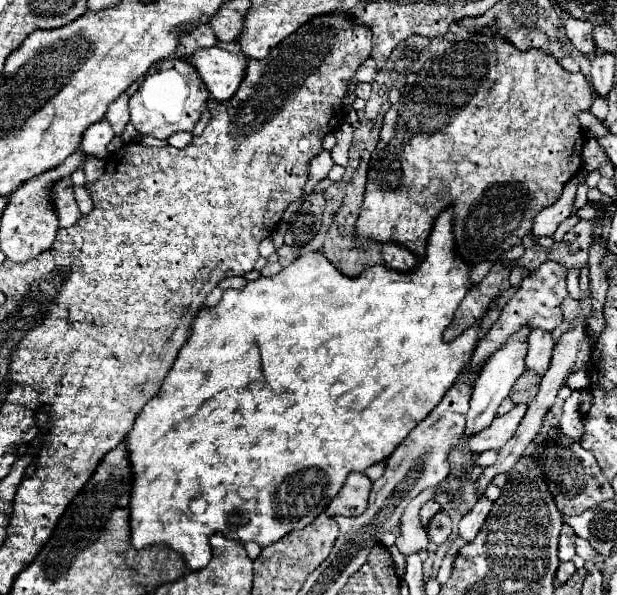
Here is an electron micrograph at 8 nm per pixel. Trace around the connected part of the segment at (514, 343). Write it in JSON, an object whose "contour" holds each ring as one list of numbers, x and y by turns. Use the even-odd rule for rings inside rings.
{"contour":[[521,328,521,332,517,336,513,336,501,350,497,350,489,362,483,366,477,382,475,382,475,390,473,390,473,396,471,396,471,406,469,406,469,412,467,412,467,428,465,428,465,436,469,434,477,434,481,432,483,428,487,428,495,414,497,414,497,408,499,404,509,396,511,392,511,386,513,382,525,372,525,352,527,352,527,336,529,336,529,328]]}

